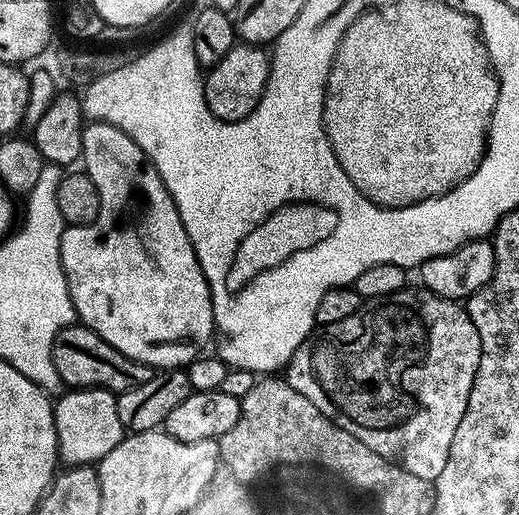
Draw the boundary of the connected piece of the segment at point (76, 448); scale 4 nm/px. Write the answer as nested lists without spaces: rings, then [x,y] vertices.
[[[101,387],[68,389],[55,400],[52,412],[56,426],[56,454],[61,464],[82,467],[99,464],[110,449],[124,440],[122,421],[118,421],[117,396]]]

